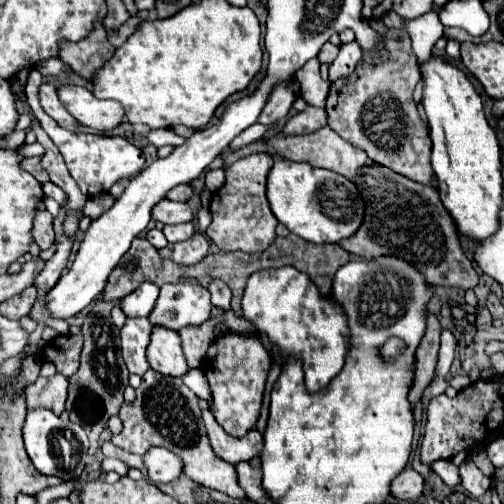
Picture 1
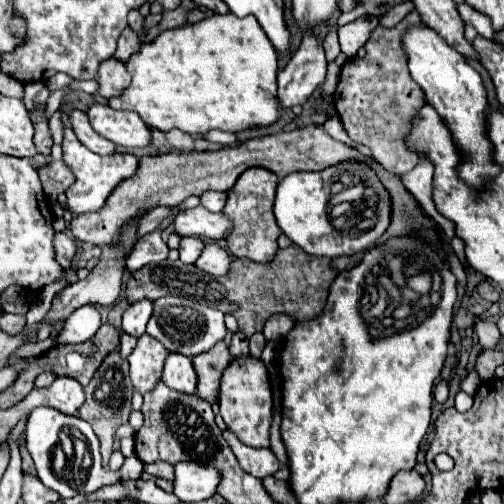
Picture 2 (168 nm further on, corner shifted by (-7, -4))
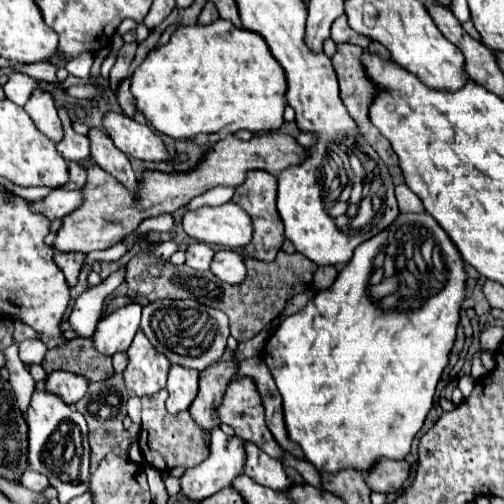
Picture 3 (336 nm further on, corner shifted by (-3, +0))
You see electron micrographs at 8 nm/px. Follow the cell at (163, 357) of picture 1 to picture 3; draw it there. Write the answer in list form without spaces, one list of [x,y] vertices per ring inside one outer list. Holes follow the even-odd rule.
[[[171,366],[169,370],[169,400],[167,400],[167,410],[171,414],[179,414],[191,406],[191,402],[197,396],[199,388],[199,374],[189,368],[181,366]]]

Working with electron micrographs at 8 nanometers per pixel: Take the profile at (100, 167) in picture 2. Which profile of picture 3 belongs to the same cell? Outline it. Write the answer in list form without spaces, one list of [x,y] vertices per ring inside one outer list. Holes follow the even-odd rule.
[[[55,190],[39,202],[29,202],[29,208],[33,212],[47,216],[47,220],[53,222],[57,218],[65,218],[69,212],[79,208],[81,202],[81,190]]]

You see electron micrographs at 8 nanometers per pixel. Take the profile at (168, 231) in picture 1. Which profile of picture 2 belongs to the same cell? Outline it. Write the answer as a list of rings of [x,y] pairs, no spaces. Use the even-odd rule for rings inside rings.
[[[183,236],[179,242],[179,254],[181,254],[181,262],[185,264],[193,264],[199,254],[203,250],[203,240],[199,238],[191,238],[191,236]]]

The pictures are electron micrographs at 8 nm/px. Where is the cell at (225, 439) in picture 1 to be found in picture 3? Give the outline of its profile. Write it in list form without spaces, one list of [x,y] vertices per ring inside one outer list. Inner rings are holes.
[[[247,442],[245,444],[247,450],[247,462],[245,462],[245,474],[255,480],[261,486],[267,486],[275,492],[285,492],[287,488],[291,488],[295,482],[285,474],[283,464],[271,456],[267,456],[265,452],[261,452],[255,444]]]

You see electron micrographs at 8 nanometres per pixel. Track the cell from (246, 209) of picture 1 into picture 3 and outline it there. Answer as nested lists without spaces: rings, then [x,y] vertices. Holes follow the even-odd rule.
[[[263,170],[249,172],[245,184],[241,184],[237,188],[235,196],[233,196],[233,202],[237,202],[247,212],[251,212],[251,218],[253,218],[255,234],[253,234],[253,240],[249,242],[249,246],[243,248],[243,254],[249,256],[249,258],[271,262],[271,260],[275,260],[277,252],[281,250],[285,234],[283,234],[283,222],[281,222],[281,216],[277,212],[275,200],[277,200],[277,178],[267,174],[267,172],[263,172]]]

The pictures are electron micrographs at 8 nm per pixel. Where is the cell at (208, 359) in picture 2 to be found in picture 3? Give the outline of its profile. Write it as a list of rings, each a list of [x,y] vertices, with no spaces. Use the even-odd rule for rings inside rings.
[[[217,362],[211,368],[207,368],[205,372],[201,372],[199,376],[199,394],[195,398],[195,402],[191,404],[189,412],[193,416],[193,420],[199,424],[199,428],[203,428],[207,432],[207,440],[211,438],[211,430],[217,426],[221,426],[217,408],[225,396],[227,384],[233,376],[237,368],[237,362]]]

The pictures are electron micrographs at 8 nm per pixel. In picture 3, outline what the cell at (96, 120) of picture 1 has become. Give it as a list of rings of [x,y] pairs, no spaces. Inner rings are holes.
[[[109,112],[103,118],[103,126],[111,136],[113,144],[127,156],[149,160],[149,162],[165,162],[169,160],[169,152],[159,134],[155,134],[147,124],[139,124],[125,114]]]

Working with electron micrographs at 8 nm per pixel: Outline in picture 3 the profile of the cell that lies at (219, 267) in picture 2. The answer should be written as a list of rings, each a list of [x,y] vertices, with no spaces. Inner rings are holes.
[[[219,250],[213,258],[211,272],[227,284],[241,284],[247,274],[245,264],[243,264],[243,256],[235,250]]]

